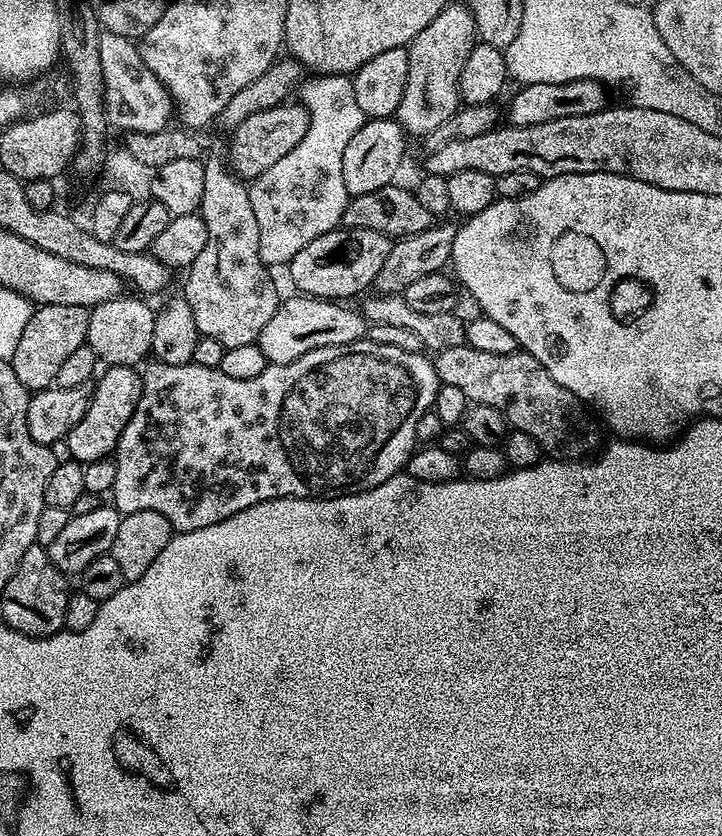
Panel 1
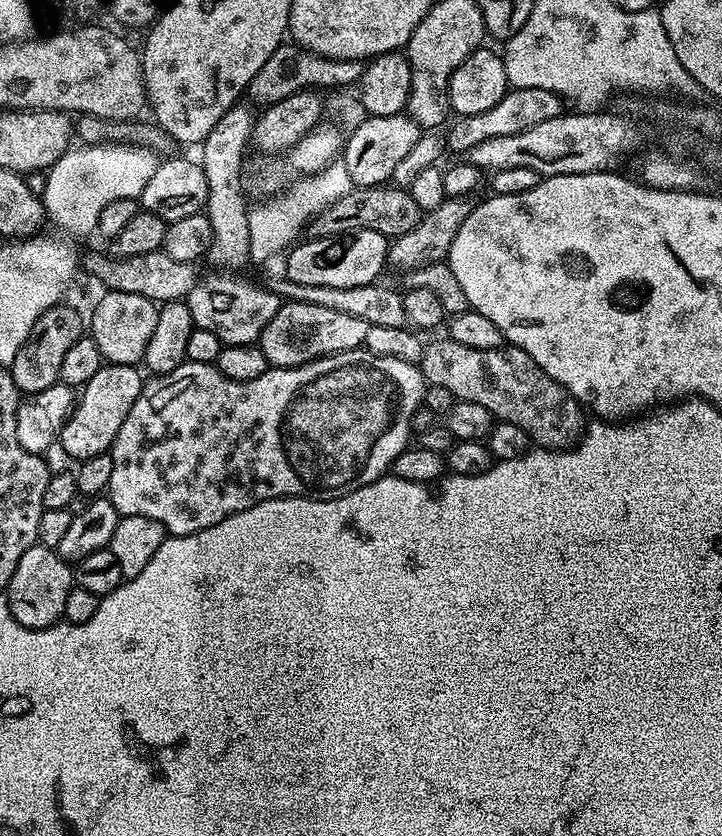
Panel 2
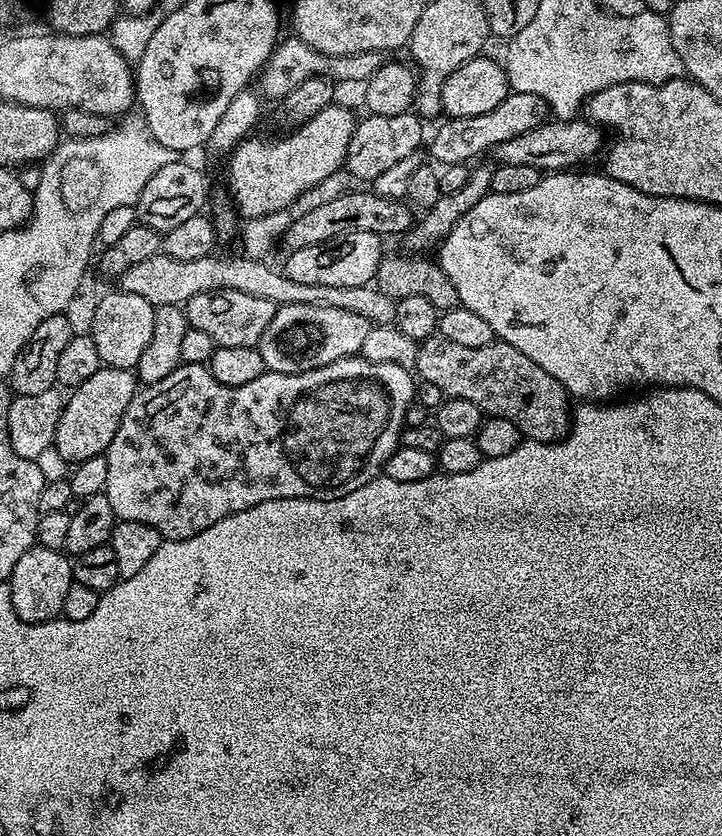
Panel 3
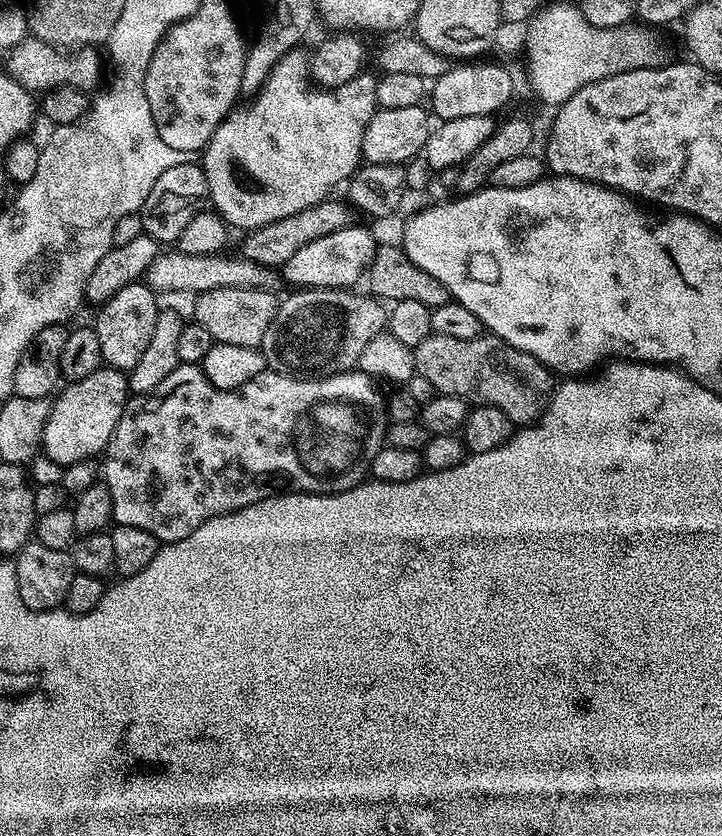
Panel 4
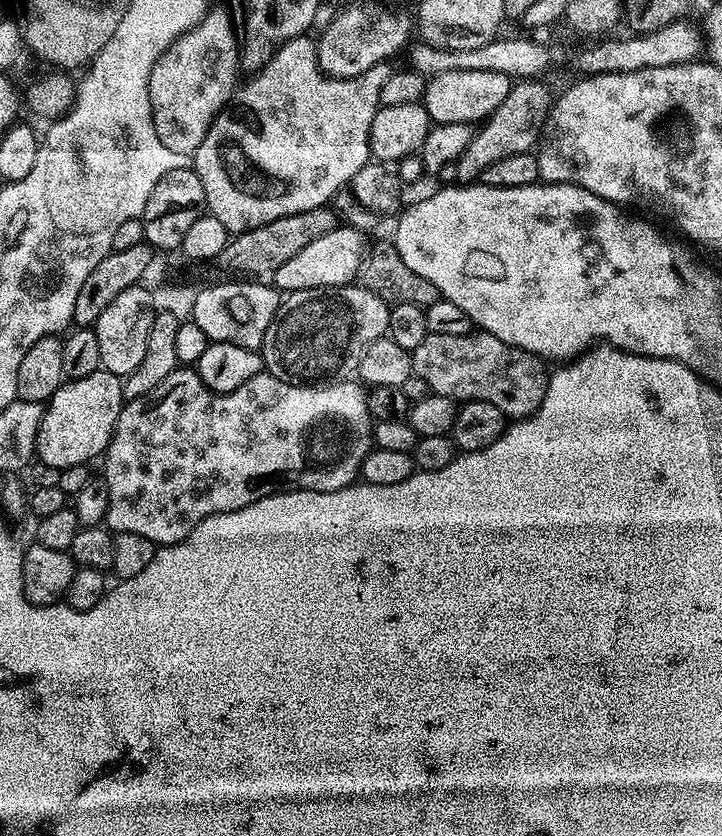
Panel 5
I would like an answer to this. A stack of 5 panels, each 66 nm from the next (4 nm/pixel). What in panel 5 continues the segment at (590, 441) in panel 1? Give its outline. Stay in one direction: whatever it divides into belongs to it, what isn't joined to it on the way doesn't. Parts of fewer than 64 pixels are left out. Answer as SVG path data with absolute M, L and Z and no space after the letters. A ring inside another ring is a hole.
M483 330L466 334L429 332L411 354L414 375L426 378L435 395L457 402L490 402L490 406L498 406L505 418L513 421L533 416L542 406L548 389L549 373L544 372L546 364L541 357L502 342L502 338L490 336Z

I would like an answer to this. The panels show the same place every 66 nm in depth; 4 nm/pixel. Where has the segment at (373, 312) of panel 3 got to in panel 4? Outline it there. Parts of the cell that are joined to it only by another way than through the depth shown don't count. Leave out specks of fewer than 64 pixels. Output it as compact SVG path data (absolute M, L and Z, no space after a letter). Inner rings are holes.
M164 250L154 262L150 262L146 283L153 292L192 292L199 294L219 288L241 288L259 292L279 293L282 276L275 268L267 268L258 262L250 262L243 254L182 254L175 250Z

